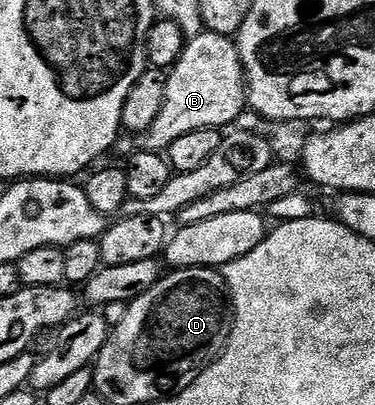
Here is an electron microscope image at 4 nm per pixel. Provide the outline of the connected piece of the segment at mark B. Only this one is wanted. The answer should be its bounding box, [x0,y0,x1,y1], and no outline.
[117,31,247,155]

